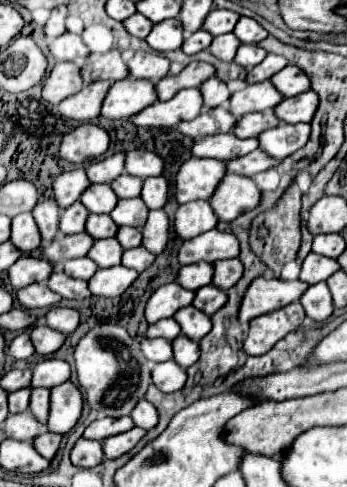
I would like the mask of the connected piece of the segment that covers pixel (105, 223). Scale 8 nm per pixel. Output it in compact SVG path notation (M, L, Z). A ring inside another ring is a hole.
M90 215L88 223L86 223L86 231L94 239L106 239L106 237L114 237L116 235L118 225L110 219L110 215Z

